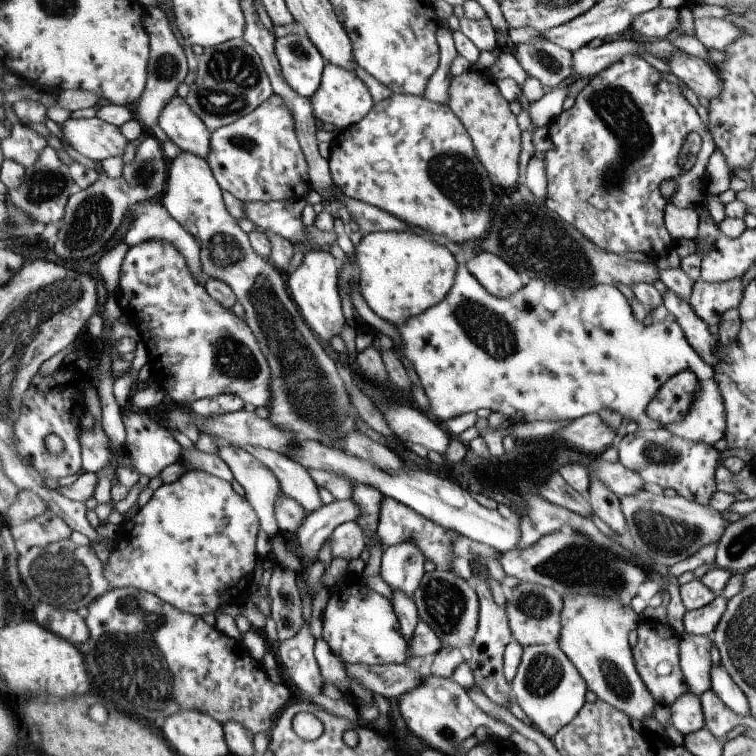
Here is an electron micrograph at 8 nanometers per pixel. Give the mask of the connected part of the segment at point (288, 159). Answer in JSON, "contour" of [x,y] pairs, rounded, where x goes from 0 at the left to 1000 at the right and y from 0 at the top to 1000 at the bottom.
{"contour":[[[362,124],[349,132],[335,148],[313,161],[282,175],[278,194],[274,212],[287,234],[287,241],[294,251],[303,253],[319,267],[382,267],[382,265],[403,263],[406,254],[413,250],[409,216],[392,173],[392,155],[388,153],[381,135],[369,124]]]}

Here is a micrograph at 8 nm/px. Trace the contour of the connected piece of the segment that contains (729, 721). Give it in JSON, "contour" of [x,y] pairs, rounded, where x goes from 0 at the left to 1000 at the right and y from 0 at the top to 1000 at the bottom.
{"contour":[[[940,913],[926,918],[926,933],[931,946],[931,964],[946,976],[956,976],[968,963],[981,963],[980,950],[962,937],[956,927]]]}

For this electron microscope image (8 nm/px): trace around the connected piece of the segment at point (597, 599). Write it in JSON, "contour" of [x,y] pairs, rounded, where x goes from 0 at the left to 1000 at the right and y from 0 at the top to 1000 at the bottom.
{"contour":[[[788,784],[746,788],[741,856],[792,925],[832,944],[835,952],[843,956],[864,948],[866,931],[866,922],[848,897],[832,852],[832,836],[843,833],[849,821],[851,816],[837,799],[824,799],[821,794],[811,794],[806,788],[790,788]]]}

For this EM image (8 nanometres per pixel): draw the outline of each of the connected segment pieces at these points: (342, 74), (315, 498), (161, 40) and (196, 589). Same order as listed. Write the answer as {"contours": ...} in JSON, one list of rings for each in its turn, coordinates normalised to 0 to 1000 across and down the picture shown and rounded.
{"contours":[[[[438,82],[431,83],[423,119],[413,127],[411,138],[423,164],[439,164],[452,172],[476,163],[497,139],[488,114],[470,95]]],[[[323,591],[321,594],[336,601],[361,622],[364,630],[369,632],[374,653],[394,661],[406,680],[414,680],[430,669],[422,656],[419,639],[409,627],[410,622],[401,619],[396,611],[385,608],[380,602],[365,595],[345,591]]],[[[194,8],[192,12],[190,33],[198,48],[201,98],[197,99],[196,115],[192,116],[189,127],[187,127],[176,143],[180,148],[180,156],[188,161],[196,177],[198,177],[198,172],[210,165],[210,156],[216,151],[216,143],[221,143],[224,132],[229,132],[229,127],[234,127],[237,114],[245,108],[245,103],[251,97],[245,66],[237,58],[234,48],[229,45],[226,32],[221,26],[221,19],[208,9]]],[[[243,624],[230,639],[213,642],[193,668],[157,694],[147,741],[138,749],[139,765],[149,779],[181,778],[206,786],[242,810],[286,815],[302,800],[321,802],[331,786],[335,754],[344,741],[340,706],[345,700],[344,683],[311,639],[275,624]]]]}

